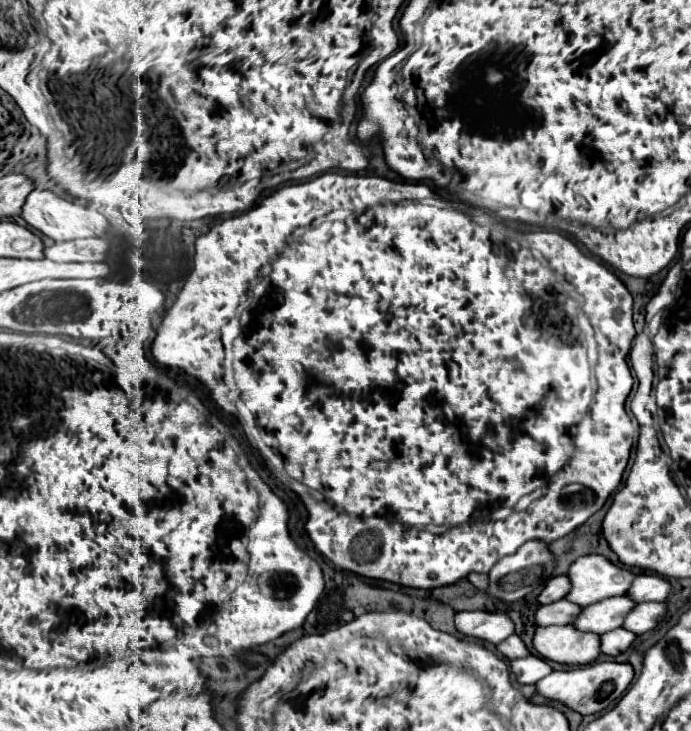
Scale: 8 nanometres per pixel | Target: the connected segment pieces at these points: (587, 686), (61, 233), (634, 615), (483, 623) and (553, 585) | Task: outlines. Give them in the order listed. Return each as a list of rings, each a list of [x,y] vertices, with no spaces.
[[[597,662],[591,666],[575,668],[575,670],[561,670],[561,672],[551,672],[549,676],[541,678],[535,682],[535,688],[541,696],[561,702],[567,708],[579,712],[579,714],[597,714],[605,710],[611,702],[615,702],[629,682],[633,680],[633,668],[631,664],[619,664],[619,662]]]
[[[33,190],[21,210],[21,218],[37,232],[43,236],[55,240],[55,242],[65,242],[65,240],[77,240],[77,238],[91,238],[91,236],[105,236],[107,230],[107,218],[91,204],[83,204],[79,200],[69,202],[59,198],[57,194],[49,190]]]
[[[663,602],[637,604],[633,608],[633,612],[629,612],[629,616],[625,616],[623,628],[633,632],[633,634],[649,632],[651,628],[657,626],[657,622],[663,618],[663,614],[665,614],[665,604]]]
[[[481,610],[457,612],[455,614],[455,628],[469,638],[487,640],[495,646],[513,634],[513,622],[507,614],[481,612]]]
[[[553,576],[537,596],[539,604],[551,604],[555,600],[561,600],[569,592],[569,578],[567,576]]]

